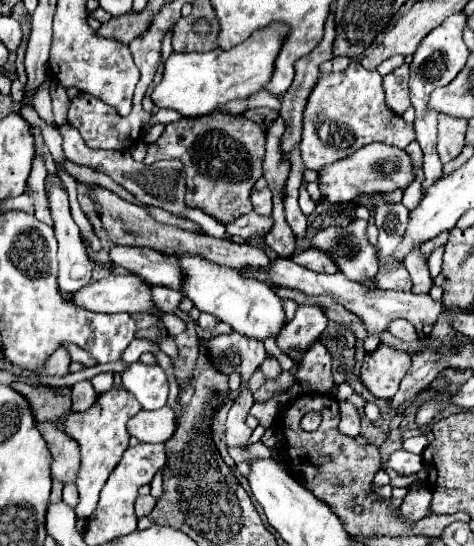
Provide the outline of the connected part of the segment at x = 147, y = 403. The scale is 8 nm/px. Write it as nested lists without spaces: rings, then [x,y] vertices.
[[[129,364],[121,372],[121,380],[145,410],[157,410],[167,404],[167,376],[159,365]]]

